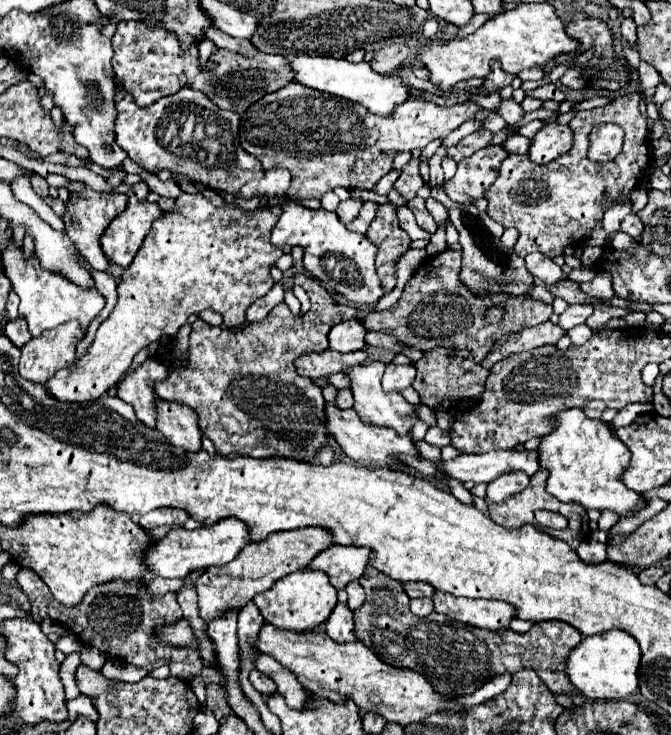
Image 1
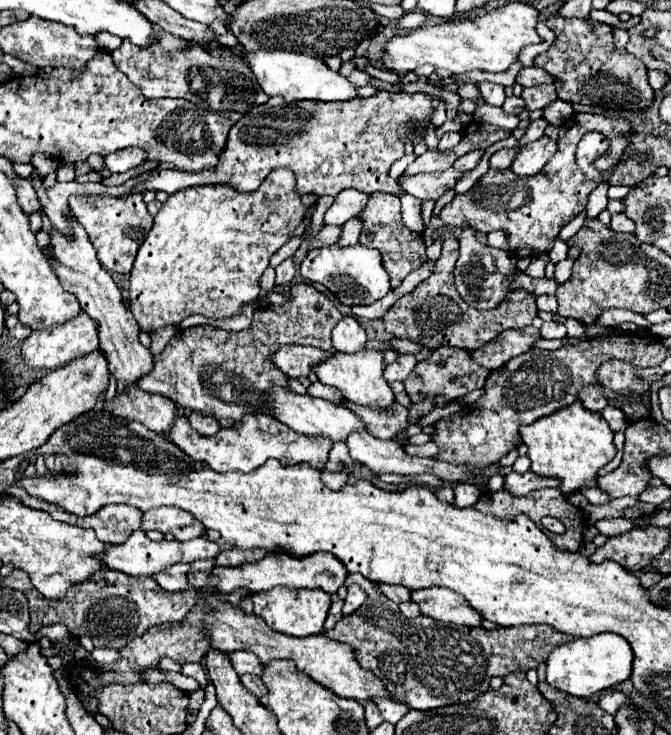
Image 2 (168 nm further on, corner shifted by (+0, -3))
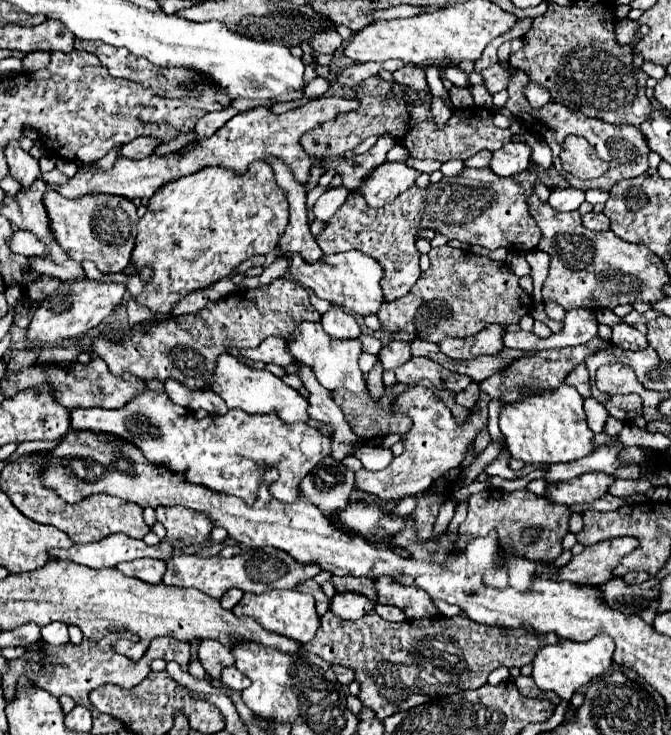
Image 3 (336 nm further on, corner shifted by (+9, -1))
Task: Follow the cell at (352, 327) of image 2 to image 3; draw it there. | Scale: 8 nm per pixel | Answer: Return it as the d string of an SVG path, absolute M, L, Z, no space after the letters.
M333 306L329 312L325 312L321 318L321 324L323 324L323 330L335 340L347 340L347 338L361 336L357 320L339 306Z

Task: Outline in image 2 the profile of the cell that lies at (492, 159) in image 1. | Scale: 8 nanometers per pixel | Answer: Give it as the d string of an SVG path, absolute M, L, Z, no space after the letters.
M448 168L444 172L432 172L432 174L414 174L414 176L400 176L398 184L404 194L412 194L420 200L438 200L448 188L454 188L456 180L462 176L462 172Z

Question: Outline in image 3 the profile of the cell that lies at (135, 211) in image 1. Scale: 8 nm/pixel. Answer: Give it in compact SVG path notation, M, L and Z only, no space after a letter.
M47 190L43 202L49 212L51 228L57 242L71 254L73 260L77 262L91 260L103 274L121 272L129 266L139 222L137 206L129 198L107 196L107 194L63 198L61 194L55 194L55 190Z

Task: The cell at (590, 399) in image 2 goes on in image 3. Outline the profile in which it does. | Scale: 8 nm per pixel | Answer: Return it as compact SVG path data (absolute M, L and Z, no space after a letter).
M579 364L579 366L577 366L577 370L573 370L565 382L567 382L567 384L571 384L571 386L575 386L575 388L577 388L577 392L579 392L583 398L591 398L589 372L587 372L587 368L585 368L583 364Z

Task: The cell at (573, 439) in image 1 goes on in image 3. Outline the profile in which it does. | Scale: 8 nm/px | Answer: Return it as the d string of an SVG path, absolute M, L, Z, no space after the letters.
M559 386L555 392L541 396L529 396L525 400L503 406L499 416L499 428L505 434L507 450L511 458L519 458L525 464L555 464L573 462L593 454L595 434L587 426L583 396L573 386Z

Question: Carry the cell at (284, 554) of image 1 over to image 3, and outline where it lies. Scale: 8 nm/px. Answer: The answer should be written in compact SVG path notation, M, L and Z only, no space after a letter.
M111 634L105 636L99 642L87 640L83 638L81 644L67 644L67 646L47 646L45 642L39 642L35 646L29 646L29 650L17 658L11 660L11 668L7 674L3 674L3 692L5 692L5 700L11 700L15 696L15 684L17 678L23 674L27 678L31 678L37 686L41 686L43 690L51 692L53 696L61 696L67 694L75 700L76 704L84 706L91 711L95 708L89 702L89 692L104 684L115 684L124 689L131 689L137 686L151 670L151 662L155 658L163 658L165 662L179 662L179 664L189 664L191 660L191 650L189 644L185 642L175 642L175 638L155 638L155 642L149 644L147 652L143 654L143 658L139 662L131 662L127 656L117 654L115 650L111 650L111 642L117 642L121 636Z

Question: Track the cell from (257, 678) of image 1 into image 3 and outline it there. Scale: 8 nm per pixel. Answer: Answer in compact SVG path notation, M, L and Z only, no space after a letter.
M227 666L227 668L223 670L221 682L223 682L225 686L233 688L233 690L239 690L239 692L245 690L247 686L251 686L251 680L249 680L245 674L241 674L239 670L235 670L235 666Z

